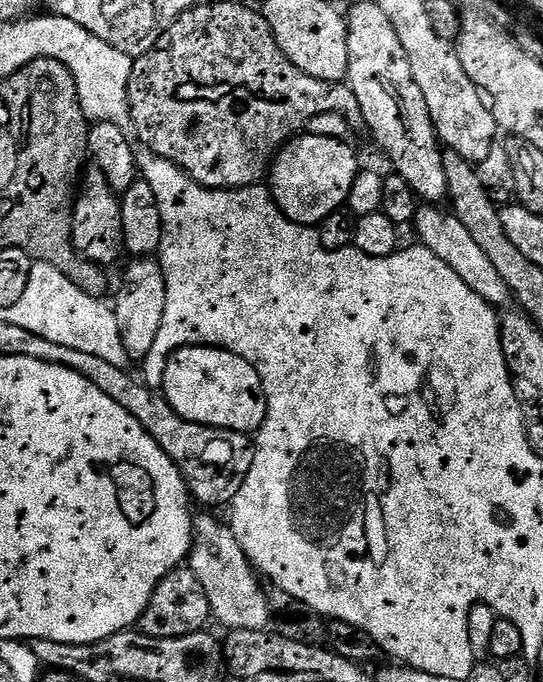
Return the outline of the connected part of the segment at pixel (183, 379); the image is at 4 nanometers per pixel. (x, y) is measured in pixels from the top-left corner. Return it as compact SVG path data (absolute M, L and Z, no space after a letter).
M180 348L170 358L164 375L164 397L174 406L176 413L195 424L211 428L225 428L245 434L259 432L268 413L268 395L264 392L262 378L258 378L258 370L246 362L246 358L238 358L238 354L230 354L225 348Z

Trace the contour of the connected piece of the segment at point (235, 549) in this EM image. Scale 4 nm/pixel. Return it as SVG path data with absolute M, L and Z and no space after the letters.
M200 515L193 519L190 567L198 582L202 582L202 590L206 590L214 620L225 624L225 629L262 632L269 627L273 614L268 609L267 591L263 587L260 589L261 577L254 571L242 546L238 546L238 538L234 538L225 521L223 524L212 516Z

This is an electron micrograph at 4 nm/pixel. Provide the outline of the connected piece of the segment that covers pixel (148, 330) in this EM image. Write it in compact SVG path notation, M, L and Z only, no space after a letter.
M132 258L127 262L128 269L116 292L114 309L121 330L122 346L126 348L129 361L142 362L154 347L158 326L162 326L162 313L166 310L166 278L159 259Z

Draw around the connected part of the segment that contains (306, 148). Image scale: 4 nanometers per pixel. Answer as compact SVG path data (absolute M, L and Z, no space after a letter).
M307 134L297 135L288 141L279 152L276 153L270 164L270 191L276 204L295 224L307 224L319 226L330 214L341 211L348 203L350 186L354 186L354 178L358 171L356 165L356 152L344 140L334 138L318 138Z

